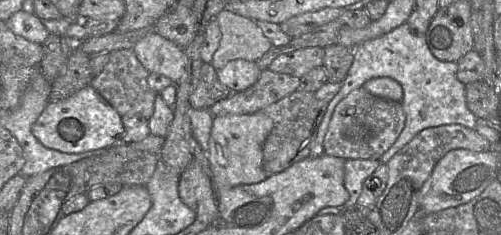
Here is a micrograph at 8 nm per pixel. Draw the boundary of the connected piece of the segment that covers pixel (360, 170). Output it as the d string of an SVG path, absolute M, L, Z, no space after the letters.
M346 159L344 164L344 186L349 193L349 199L342 207L338 207L341 212L345 209L358 207L356 202L360 196L362 185L380 165L379 160L367 159Z

